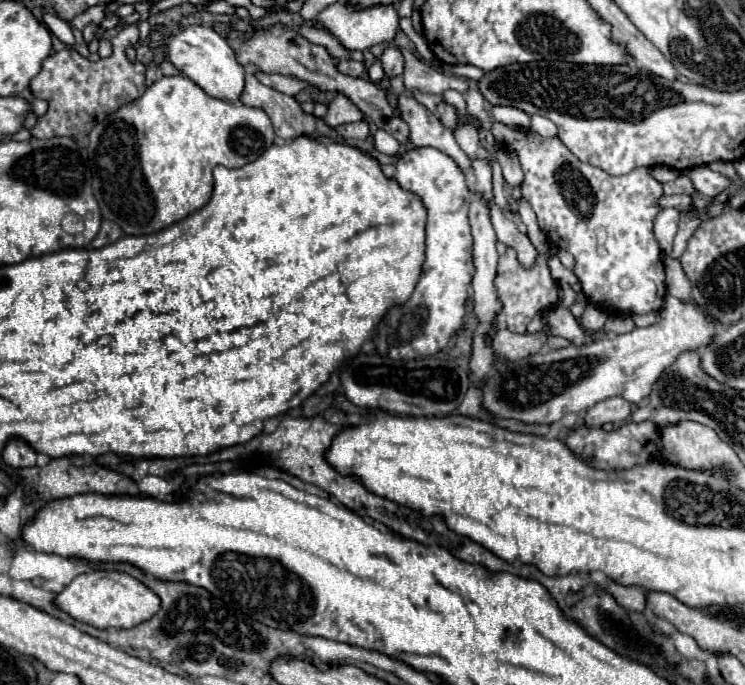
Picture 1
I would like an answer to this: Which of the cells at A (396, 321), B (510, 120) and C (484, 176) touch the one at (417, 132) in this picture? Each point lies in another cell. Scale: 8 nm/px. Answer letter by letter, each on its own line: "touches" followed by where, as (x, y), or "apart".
A: touches (447, 155)
B: apart
C: touches (472, 169)

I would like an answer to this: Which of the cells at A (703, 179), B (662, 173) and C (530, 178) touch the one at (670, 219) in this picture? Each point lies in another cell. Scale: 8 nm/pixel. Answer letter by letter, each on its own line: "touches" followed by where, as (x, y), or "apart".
A: apart
B: apart
C: touches (653, 233)

